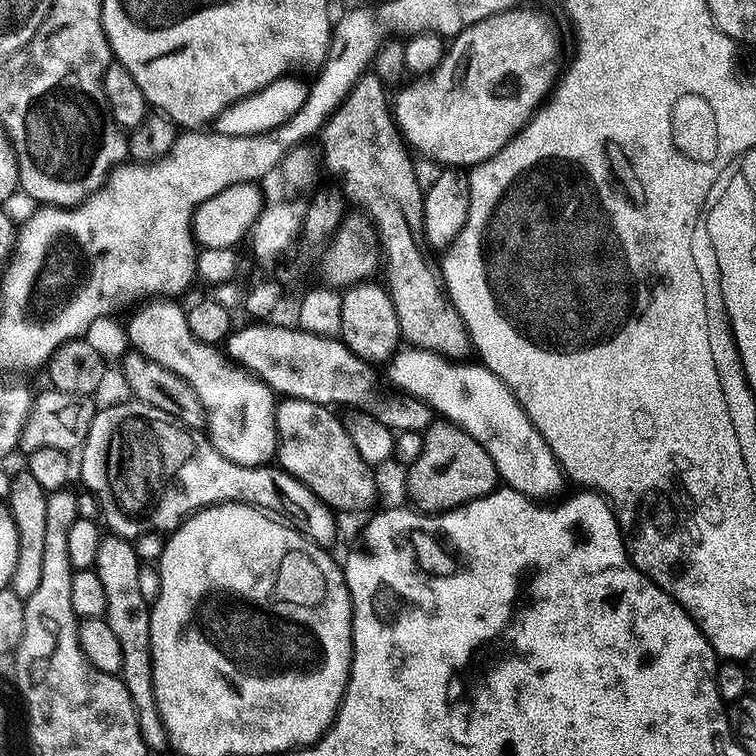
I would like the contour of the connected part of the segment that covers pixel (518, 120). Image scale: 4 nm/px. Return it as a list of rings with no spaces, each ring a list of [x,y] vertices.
[[[517,6],[511,8],[509,12],[499,12],[466,30],[459,32],[455,38],[447,45],[444,56],[440,59],[438,67],[431,72],[421,75],[419,78],[412,78],[412,81],[394,96],[394,119],[396,127],[400,130],[400,135],[404,137],[404,143],[408,145],[413,153],[424,155],[423,159],[428,162],[435,162],[440,166],[451,166],[461,170],[469,166],[475,166],[484,160],[489,160],[502,146],[506,146],[519,132],[527,126],[528,121],[536,114],[536,109],[544,103],[546,97],[551,93],[557,79],[556,59],[560,52],[556,49],[556,36],[552,33],[552,28],[548,25],[548,20],[540,12],[531,12],[528,8]]]

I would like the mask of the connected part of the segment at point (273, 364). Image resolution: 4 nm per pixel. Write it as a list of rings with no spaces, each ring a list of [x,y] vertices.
[[[248,322],[245,328],[237,327],[226,341],[228,360],[284,398],[337,406],[360,404],[371,394],[373,365],[354,355],[343,340],[272,323],[276,322]]]

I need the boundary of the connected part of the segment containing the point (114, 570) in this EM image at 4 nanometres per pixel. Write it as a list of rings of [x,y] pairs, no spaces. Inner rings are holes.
[[[115,534],[105,535],[98,546],[98,558],[94,571],[106,589],[106,619],[110,630],[118,637],[118,646],[122,646],[122,666],[119,677],[124,681],[126,690],[134,702],[138,714],[138,726],[146,746],[153,752],[169,747],[168,731],[162,722],[158,702],[154,698],[154,670],[152,669],[152,643],[150,642],[150,618],[152,610],[149,597],[144,597],[144,584],[140,581],[140,556],[131,544],[131,539]]]

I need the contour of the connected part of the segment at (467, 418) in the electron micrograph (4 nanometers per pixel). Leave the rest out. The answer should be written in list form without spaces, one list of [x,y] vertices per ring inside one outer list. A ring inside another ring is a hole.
[[[401,347],[387,361],[388,376],[396,388],[401,388],[404,396],[412,396],[428,405],[433,413],[440,412],[445,421],[456,424],[470,438],[474,438],[490,454],[490,458],[496,467],[497,477],[507,487],[513,488],[533,498],[552,498],[563,484],[566,477],[552,453],[552,447],[538,434],[536,427],[530,422],[530,418],[522,410],[522,406],[516,401],[516,395],[509,390],[503,382],[492,373],[489,368],[479,362],[465,362],[464,360],[449,359],[438,352],[431,352],[426,348]]]

